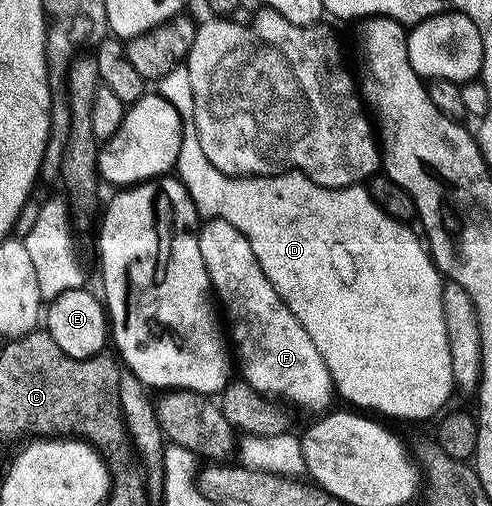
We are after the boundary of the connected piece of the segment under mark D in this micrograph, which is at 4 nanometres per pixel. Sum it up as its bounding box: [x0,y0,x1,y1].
[175,127,455,418]

